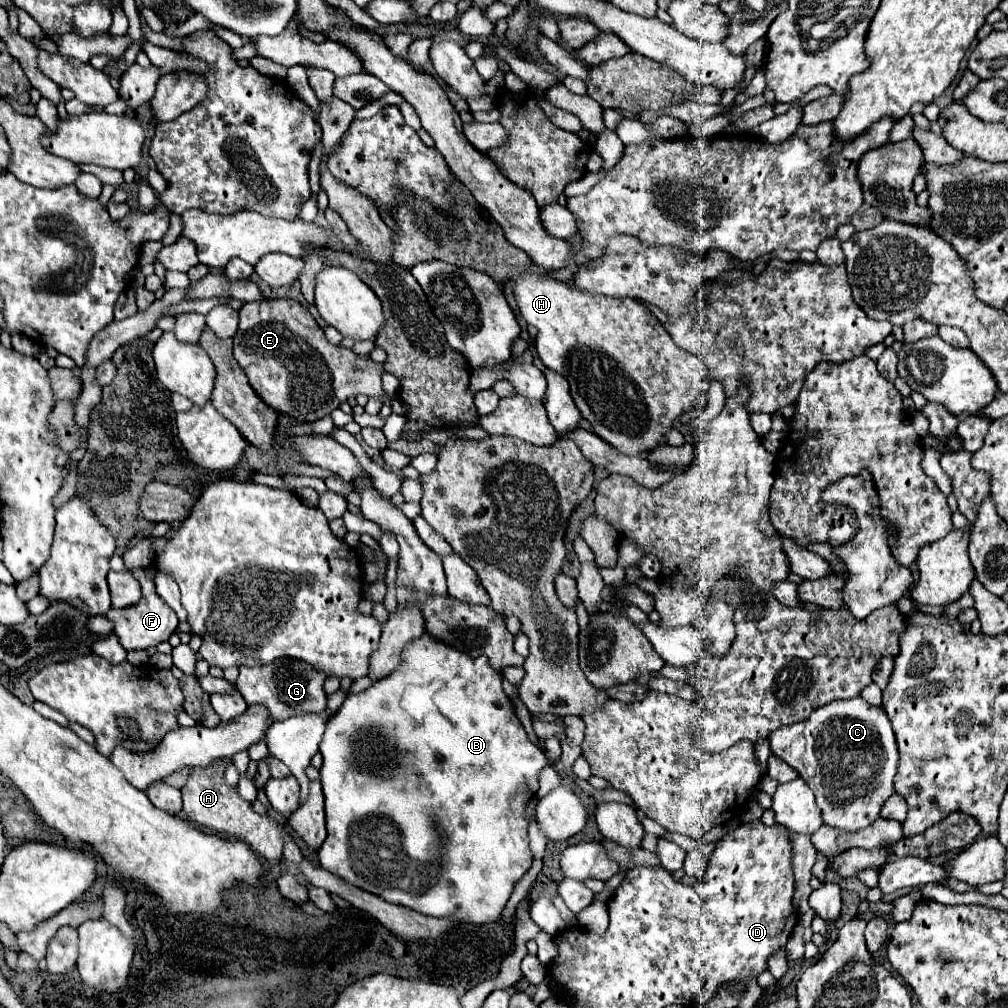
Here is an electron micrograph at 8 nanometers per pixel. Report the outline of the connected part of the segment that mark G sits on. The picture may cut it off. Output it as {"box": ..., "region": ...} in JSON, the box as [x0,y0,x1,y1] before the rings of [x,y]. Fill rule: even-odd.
{"box":[235,660,327,722],"region":[[[275,660],[273,664],[259,664],[257,668],[241,666],[235,684],[247,706],[265,706],[269,710],[269,720],[277,722],[295,714],[321,712],[327,706],[327,694],[323,690],[325,678],[327,676],[321,676],[317,668],[309,668],[303,660]]]}

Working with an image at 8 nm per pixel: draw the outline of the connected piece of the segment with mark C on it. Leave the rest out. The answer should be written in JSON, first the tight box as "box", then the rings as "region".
{"box":[769,696,897,832],"region":[[[861,696],[849,700],[835,700],[811,712],[809,718],[791,724],[789,728],[777,728],[773,736],[769,736],[771,752],[785,760],[791,768],[799,772],[799,776],[809,784],[817,798],[817,806],[823,812],[823,822],[835,826],[845,832],[855,832],[877,820],[883,802],[895,792],[893,776],[897,770],[897,744],[895,734],[891,730],[891,722],[883,708],[875,708],[867,704]]]}

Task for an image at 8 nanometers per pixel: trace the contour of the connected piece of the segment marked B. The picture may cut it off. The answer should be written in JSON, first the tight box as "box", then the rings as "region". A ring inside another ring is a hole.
{"box":[319,634,549,924],"region":[[[427,634],[413,640],[405,654],[401,656],[401,664],[385,678],[375,682],[371,688],[349,694],[343,706],[335,712],[335,716],[327,722],[327,730],[319,752],[323,754],[321,766],[321,784],[325,794],[325,812],[327,812],[327,840],[319,850],[319,864],[335,876],[371,892],[383,896],[391,904],[407,906],[419,914],[433,918],[449,918],[465,924],[485,924],[493,922],[501,916],[513,886],[521,880],[521,876],[531,868],[533,852],[529,848],[527,834],[527,814],[525,808],[529,800],[539,790],[539,772],[549,764],[545,754],[529,740],[523,724],[519,722],[515,708],[501,686],[501,672],[491,668],[488,658],[480,656],[471,658],[465,652],[459,652],[447,644],[441,644]]]}

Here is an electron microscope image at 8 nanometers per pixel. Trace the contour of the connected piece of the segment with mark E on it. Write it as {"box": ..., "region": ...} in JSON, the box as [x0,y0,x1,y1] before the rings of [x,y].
{"box":[233,300,385,422],"region":[[[263,300],[243,304],[239,310],[239,330],[233,336],[233,356],[245,370],[249,384],[265,404],[301,422],[313,422],[351,396],[381,396],[381,374],[385,364],[377,364],[369,354],[355,354],[351,348],[335,346],[307,308],[295,300]]]}

